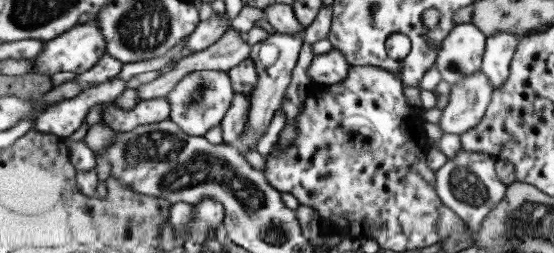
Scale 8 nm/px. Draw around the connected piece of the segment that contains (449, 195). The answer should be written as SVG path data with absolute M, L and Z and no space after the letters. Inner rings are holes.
M462 148L456 156L436 172L436 186L439 197L446 206L452 207L467 223L468 228L477 231L482 220L497 207L507 195L507 186L496 174L496 158L484 152L470 152Z

